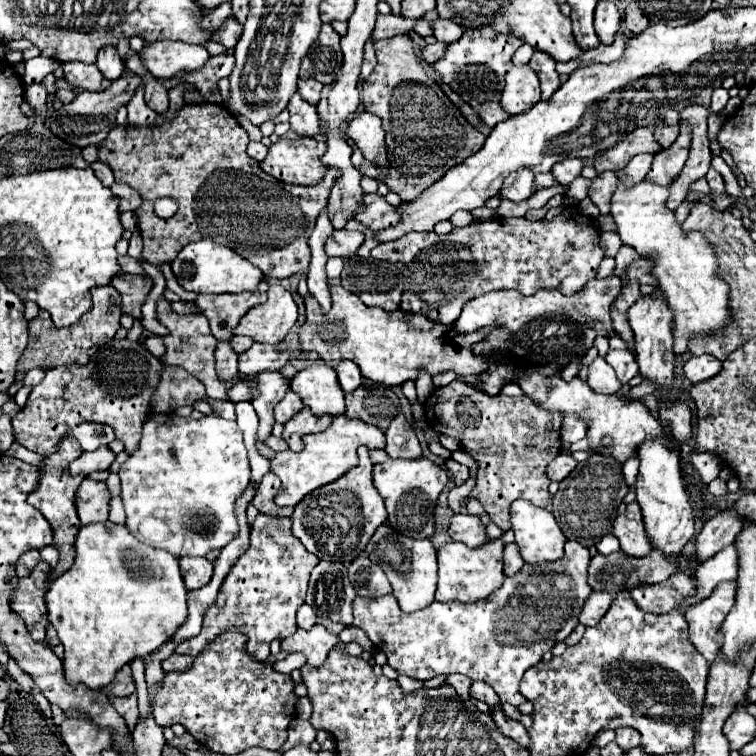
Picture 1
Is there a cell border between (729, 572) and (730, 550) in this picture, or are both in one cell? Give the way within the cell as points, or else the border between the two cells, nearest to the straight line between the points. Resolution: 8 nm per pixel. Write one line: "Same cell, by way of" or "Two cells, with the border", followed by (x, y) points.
Same cell, by way of (727, 561)

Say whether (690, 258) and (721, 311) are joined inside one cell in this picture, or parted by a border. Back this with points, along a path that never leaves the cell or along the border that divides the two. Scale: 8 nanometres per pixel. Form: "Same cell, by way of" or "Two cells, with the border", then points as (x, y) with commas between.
Same cell, by way of (706, 307)

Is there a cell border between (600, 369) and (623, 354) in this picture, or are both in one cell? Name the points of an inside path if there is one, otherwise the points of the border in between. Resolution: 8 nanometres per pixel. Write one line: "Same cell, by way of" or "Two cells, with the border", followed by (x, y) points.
Two cells, with the border (605, 358), (605, 361), (607, 361), (607, 363), (609, 363), (609, 365), (613, 367), (617, 379), (621, 381), (625, 388)

